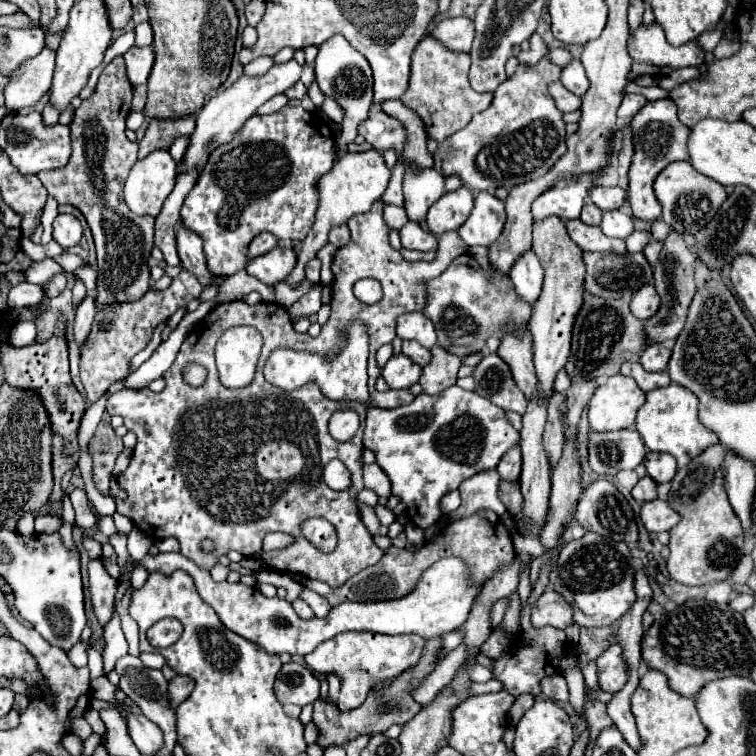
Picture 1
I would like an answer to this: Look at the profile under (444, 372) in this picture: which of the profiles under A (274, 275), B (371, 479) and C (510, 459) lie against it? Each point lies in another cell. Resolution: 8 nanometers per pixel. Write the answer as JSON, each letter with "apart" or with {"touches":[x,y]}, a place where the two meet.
{"A":"apart","B":"apart","C":"apart"}

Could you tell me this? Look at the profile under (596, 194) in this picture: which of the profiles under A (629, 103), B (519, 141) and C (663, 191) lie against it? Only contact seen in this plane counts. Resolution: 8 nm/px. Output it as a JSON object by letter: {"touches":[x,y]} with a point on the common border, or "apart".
{"A":"apart","B":"apart","C":"apart"}

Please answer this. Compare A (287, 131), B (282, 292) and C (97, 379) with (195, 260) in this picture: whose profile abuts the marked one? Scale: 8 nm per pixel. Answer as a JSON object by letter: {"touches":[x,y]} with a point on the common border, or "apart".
{"A":{"touches":[203,248]},"B":"apart","C":{"touches":[193,275]}}

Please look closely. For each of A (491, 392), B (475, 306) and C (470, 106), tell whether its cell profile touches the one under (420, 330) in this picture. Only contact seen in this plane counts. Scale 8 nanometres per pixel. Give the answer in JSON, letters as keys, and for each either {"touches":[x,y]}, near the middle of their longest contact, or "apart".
{"A":"apart","B":{"touches":[432,323]},"C":"apart"}

